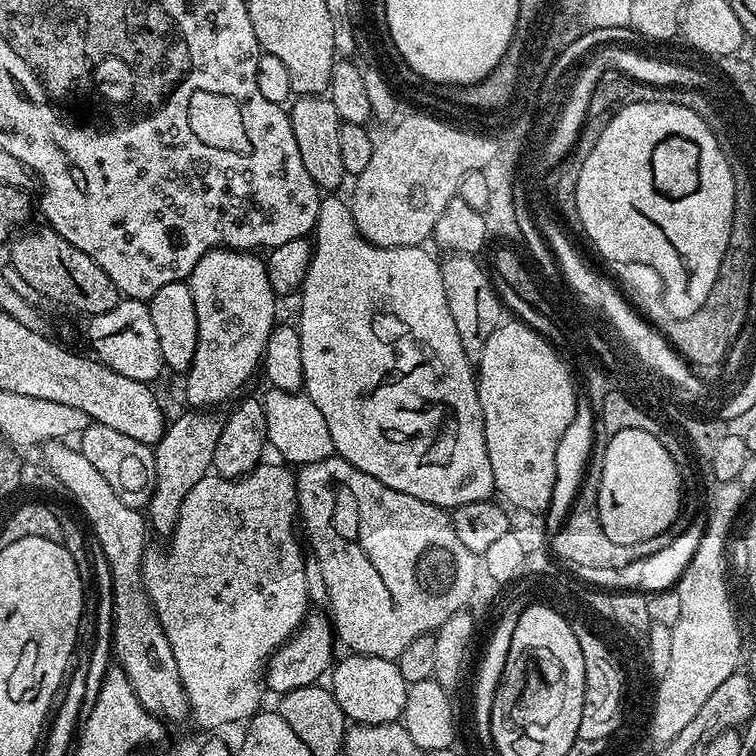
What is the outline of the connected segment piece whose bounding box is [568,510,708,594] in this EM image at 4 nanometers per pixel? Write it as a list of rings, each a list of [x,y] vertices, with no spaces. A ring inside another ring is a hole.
[[[700,510],[695,516],[689,528],[678,536],[669,547],[660,550],[644,559],[636,560],[629,566],[620,568],[610,567],[609,569],[595,569],[594,566],[583,566],[572,563],[568,566],[569,571],[577,580],[605,591],[614,592],[635,592],[641,594],[651,594],[654,592],[669,591],[680,581],[680,576],[685,572],[689,565],[690,558],[694,556],[698,543],[702,540],[702,534],[705,533],[705,526],[708,522],[708,515]]]

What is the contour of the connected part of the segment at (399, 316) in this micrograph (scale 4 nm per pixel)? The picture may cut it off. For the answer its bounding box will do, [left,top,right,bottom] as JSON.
[298,194,496,510]

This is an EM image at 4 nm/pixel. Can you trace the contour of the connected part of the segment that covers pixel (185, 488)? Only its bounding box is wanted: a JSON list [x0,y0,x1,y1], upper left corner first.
[146,410,225,537]

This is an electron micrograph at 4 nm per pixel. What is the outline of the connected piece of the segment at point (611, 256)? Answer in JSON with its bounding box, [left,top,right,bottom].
[576,98,734,320]

